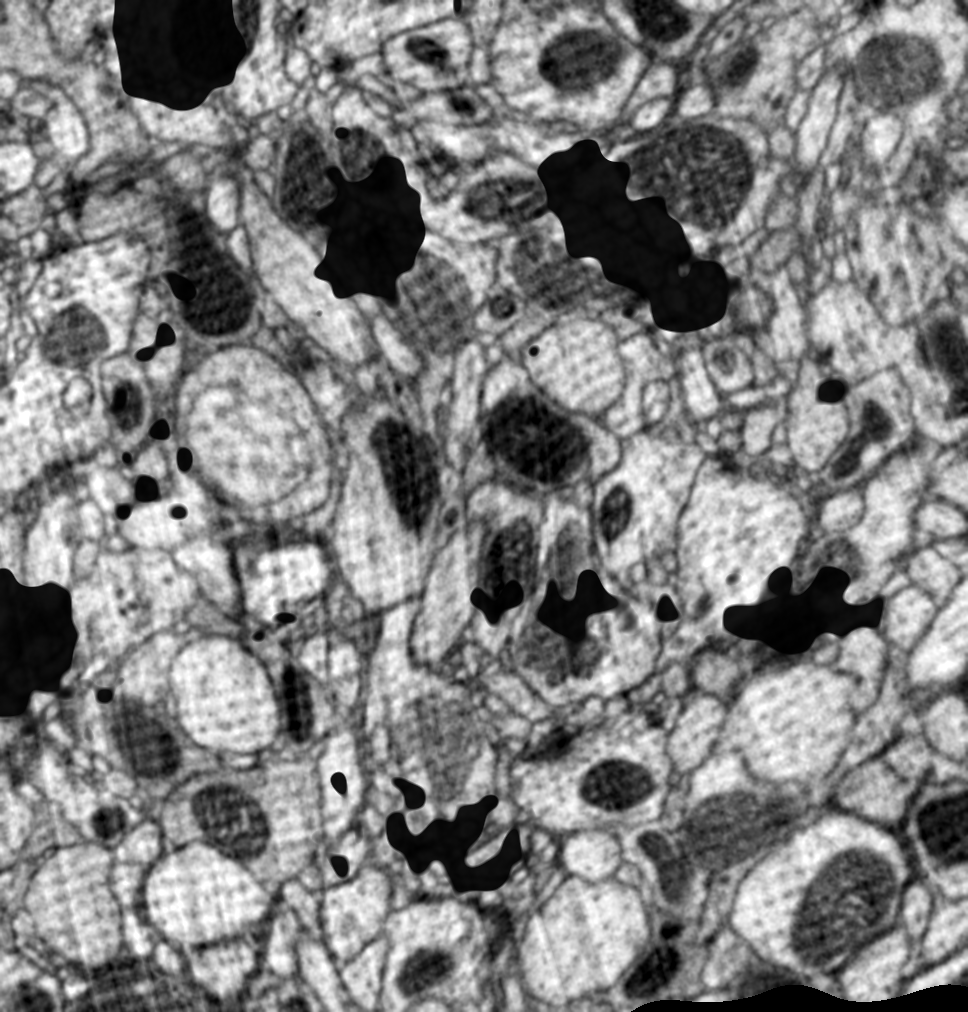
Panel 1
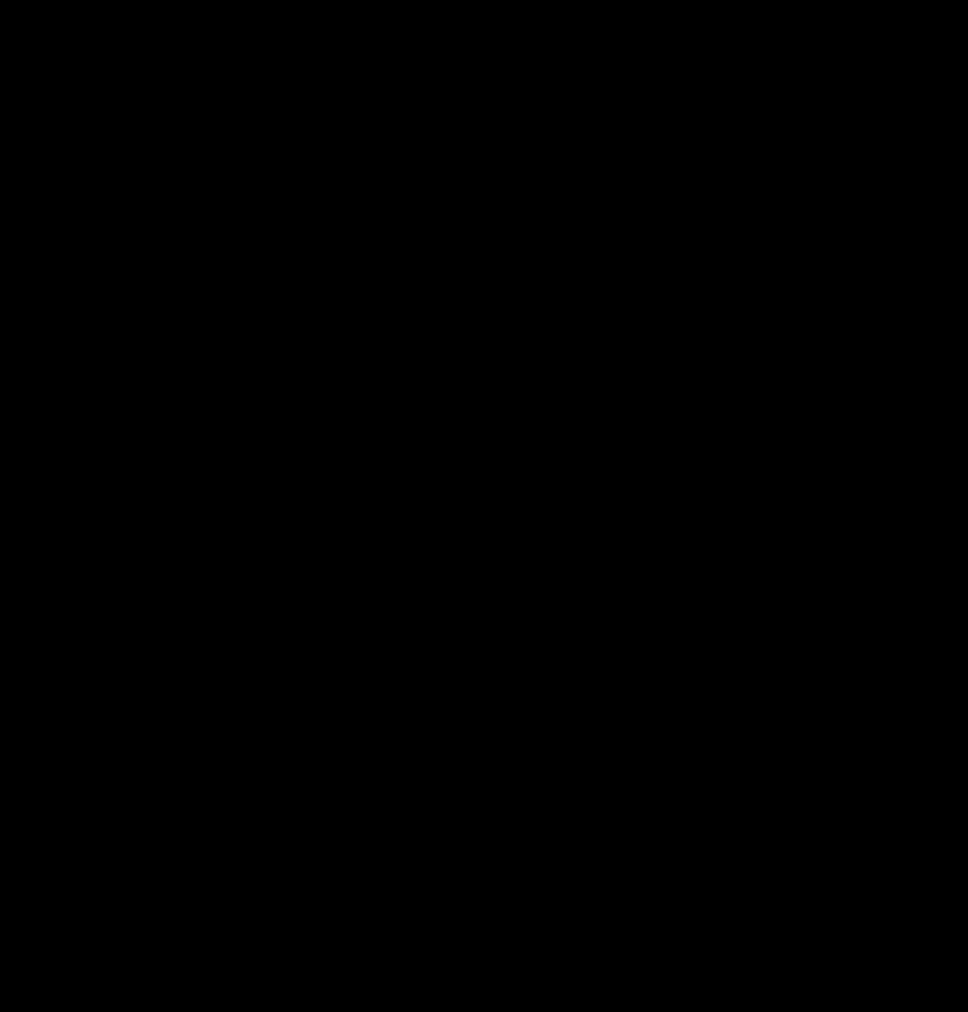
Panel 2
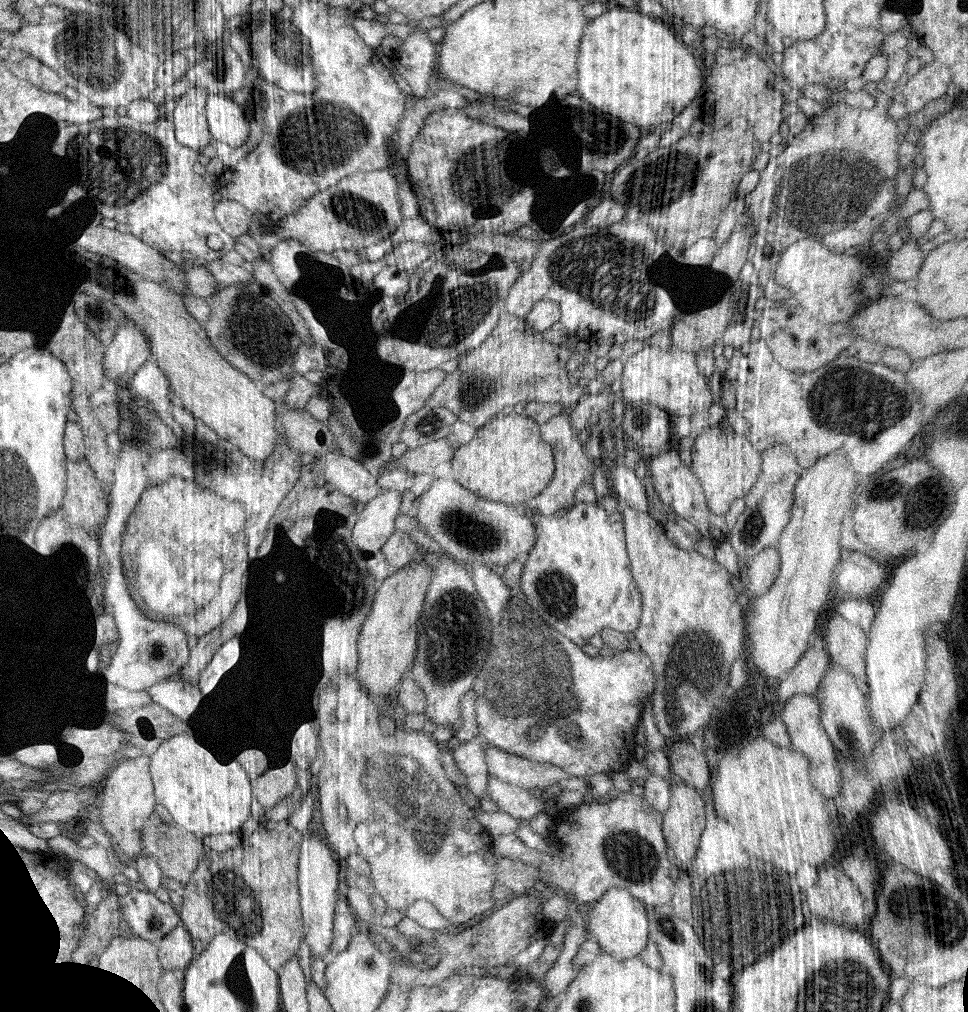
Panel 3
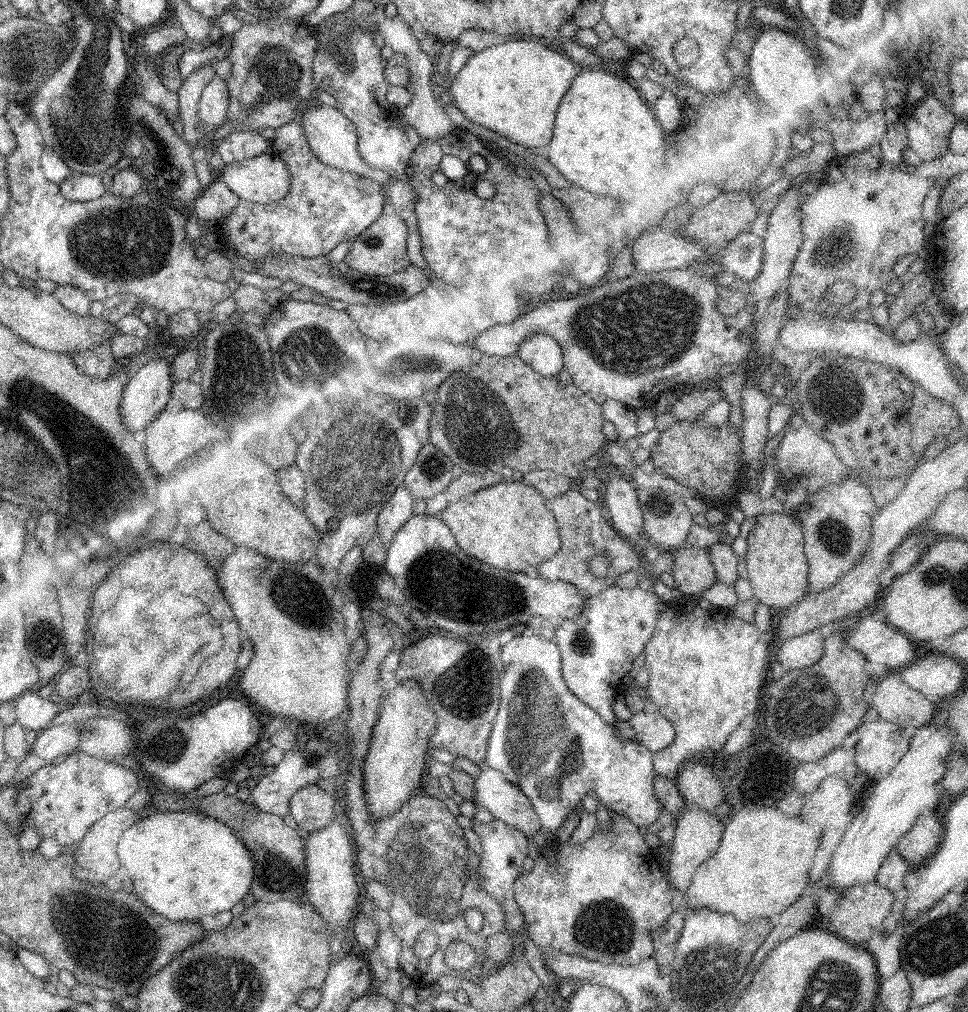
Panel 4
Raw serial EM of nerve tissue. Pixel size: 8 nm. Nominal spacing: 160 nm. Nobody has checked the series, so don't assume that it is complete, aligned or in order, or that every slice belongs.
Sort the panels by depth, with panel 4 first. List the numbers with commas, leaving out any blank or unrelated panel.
4, 1, 3

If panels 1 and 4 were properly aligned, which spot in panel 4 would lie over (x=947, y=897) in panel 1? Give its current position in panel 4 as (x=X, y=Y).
(x=926, y=997)

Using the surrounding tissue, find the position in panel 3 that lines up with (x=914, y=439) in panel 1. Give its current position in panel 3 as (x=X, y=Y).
(x=815, y=481)

